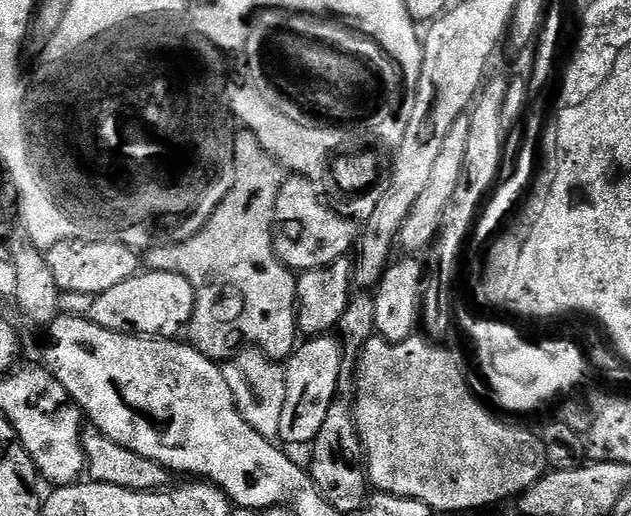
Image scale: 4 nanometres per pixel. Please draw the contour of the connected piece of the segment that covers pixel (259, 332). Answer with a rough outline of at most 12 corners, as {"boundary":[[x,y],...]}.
{"boundary":[[255,134],[234,184],[148,270],[190,280],[202,356],[298,345],[297,275],[274,245],[285,177]]}

